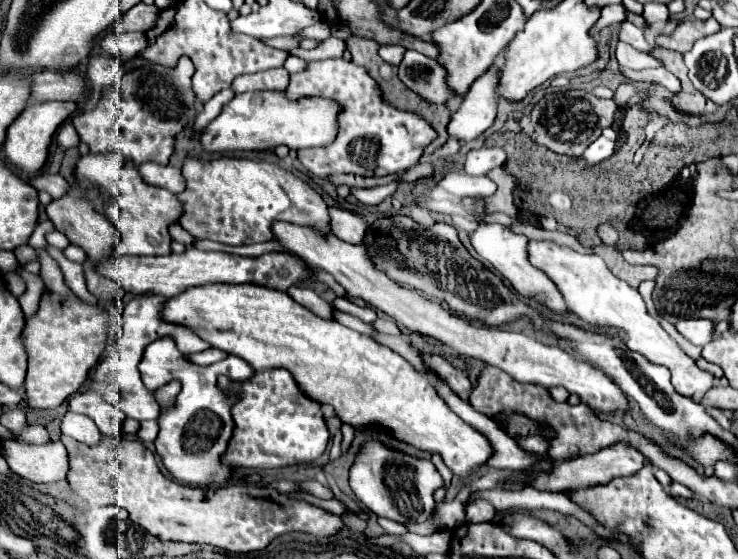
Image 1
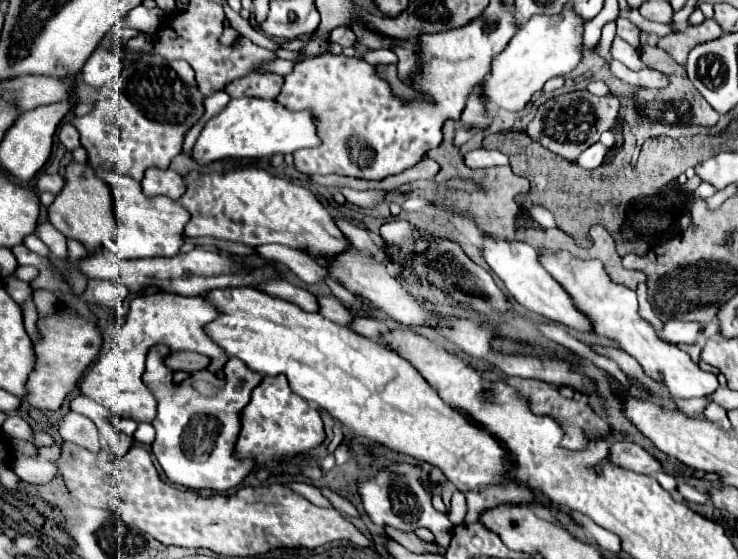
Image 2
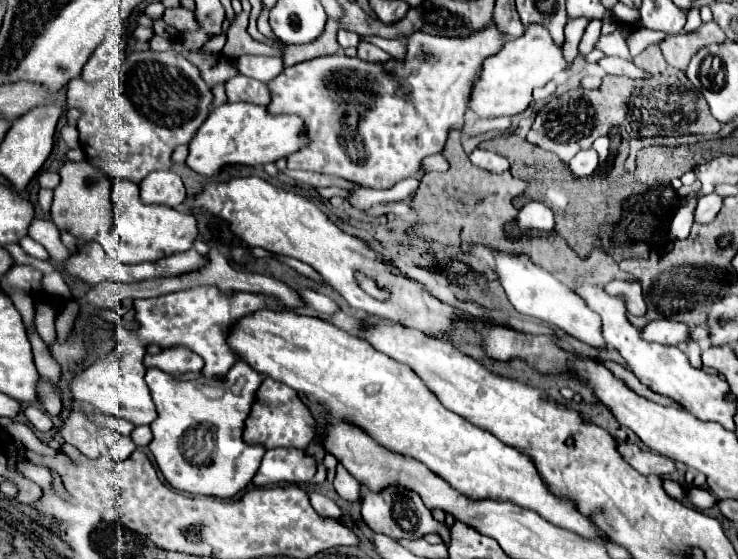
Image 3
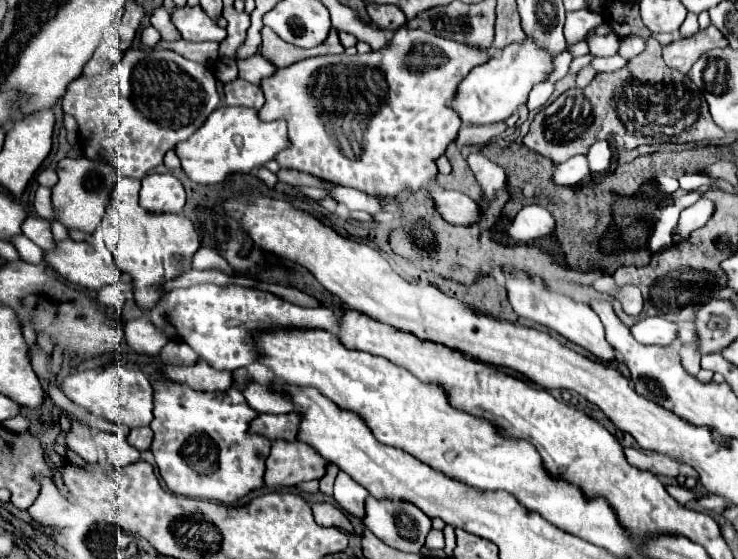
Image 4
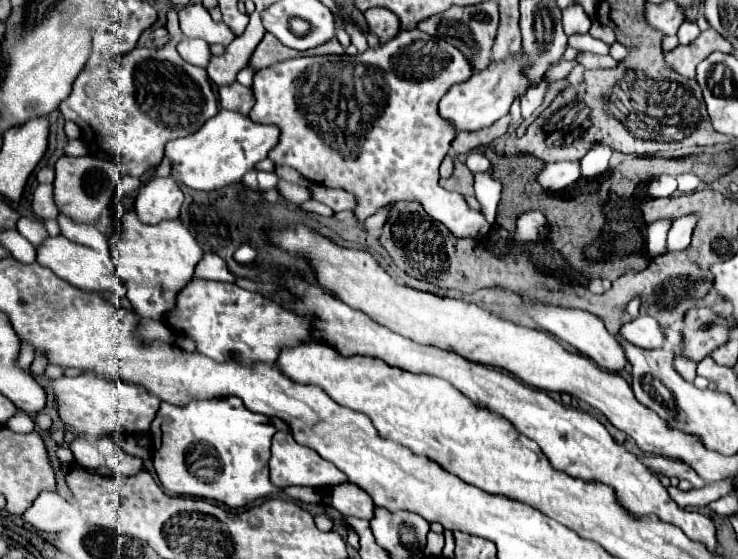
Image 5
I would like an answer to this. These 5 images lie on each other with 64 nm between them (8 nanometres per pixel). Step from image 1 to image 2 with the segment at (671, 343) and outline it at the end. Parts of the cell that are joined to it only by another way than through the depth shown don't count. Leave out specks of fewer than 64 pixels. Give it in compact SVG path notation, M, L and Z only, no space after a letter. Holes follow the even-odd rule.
M542 248L538 254L538 262L548 270L550 276L554 276L554 280L558 280L560 286L564 286L568 296L576 300L576 308L580 308L580 312L584 312L584 316L592 320L592 328L598 334L612 338L622 350L634 356L648 376L662 380L668 386L672 396L704 396L718 388L716 374L700 370L698 364L694 364L684 350L656 336L654 326L638 314L636 292L624 284L612 282L600 260L582 260L572 256L568 250L556 252Z

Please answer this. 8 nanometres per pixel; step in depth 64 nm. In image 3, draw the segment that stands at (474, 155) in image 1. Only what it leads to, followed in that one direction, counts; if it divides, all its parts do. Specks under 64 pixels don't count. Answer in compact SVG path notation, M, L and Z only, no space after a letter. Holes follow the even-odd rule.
M476 148L472 153L468 155L472 164L488 172L501 174L504 170L509 170L509 161L500 156L500 154L494 154L494 152L488 150L481 150Z

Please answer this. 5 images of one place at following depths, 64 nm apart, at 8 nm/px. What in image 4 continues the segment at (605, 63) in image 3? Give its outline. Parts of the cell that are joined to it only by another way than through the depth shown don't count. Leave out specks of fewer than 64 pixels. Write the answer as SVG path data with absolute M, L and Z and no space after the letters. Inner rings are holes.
M612 56L612 58L594 58L592 60L592 66L598 70L598 72L616 72L620 68L624 68L628 64L626 58L622 56Z

